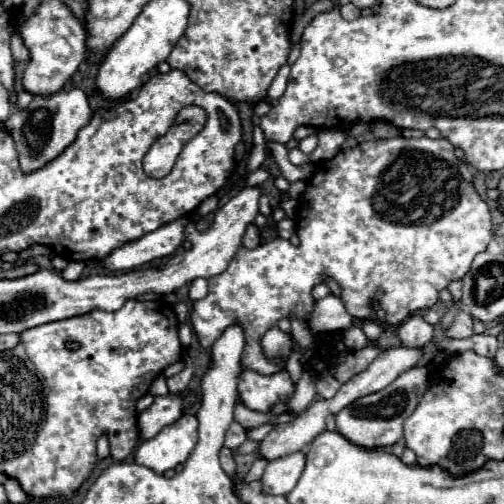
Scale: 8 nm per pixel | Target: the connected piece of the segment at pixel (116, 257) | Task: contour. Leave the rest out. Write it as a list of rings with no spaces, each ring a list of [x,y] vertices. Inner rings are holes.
[[[181,217],[173,223],[167,223],[165,227],[159,227],[157,231],[143,235],[141,239],[133,243],[125,243],[117,247],[117,251],[111,251],[105,259],[99,263],[109,271],[131,271],[145,263],[151,263],[153,259],[163,259],[175,253],[175,249],[183,243],[183,229],[187,225],[187,217]]]

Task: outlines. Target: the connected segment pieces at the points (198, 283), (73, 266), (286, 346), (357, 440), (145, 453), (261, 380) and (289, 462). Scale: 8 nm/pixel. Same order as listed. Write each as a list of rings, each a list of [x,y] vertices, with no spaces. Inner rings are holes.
[[[195,279],[189,287],[189,299],[197,301],[197,299],[203,299],[205,295],[207,295],[207,281],[205,279]]]
[[[71,261],[71,263],[67,265],[67,269],[63,271],[63,277],[65,277],[67,281],[77,281],[77,279],[81,277],[83,267],[85,267],[85,263],[81,263],[81,261]]]
[[[273,327],[263,335],[261,347],[263,347],[265,355],[269,355],[269,357],[277,357],[277,355],[287,357],[291,353],[291,337],[287,333],[283,333],[281,329]]]
[[[413,367],[403,375],[399,375],[389,387],[357,399],[355,403],[337,413],[335,419],[337,431],[353,445],[365,449],[379,449],[379,447],[385,449],[395,445],[403,437],[403,421],[409,417],[409,411],[413,413],[421,393],[427,389],[427,375],[429,375],[427,367]]]
[[[187,413],[161,429],[155,437],[145,439],[135,449],[135,463],[163,475],[169,469],[185,463],[189,453],[195,449],[197,443],[197,419],[189,417]]]
[[[245,369],[239,375],[239,391],[245,407],[253,411],[267,411],[273,403],[281,399],[291,399],[295,393],[295,385],[287,371],[265,377]]]
[[[295,451],[293,455],[285,455],[281,459],[269,461],[261,481],[265,493],[271,495],[287,495],[299,481],[303,469],[305,469],[305,453]]]

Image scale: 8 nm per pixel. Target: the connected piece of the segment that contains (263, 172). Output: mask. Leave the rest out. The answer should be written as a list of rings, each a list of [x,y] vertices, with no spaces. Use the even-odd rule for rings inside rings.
[[[260,167],[249,175],[247,179],[247,186],[253,187],[253,186],[261,185],[269,177],[270,177],[269,170],[266,168]]]

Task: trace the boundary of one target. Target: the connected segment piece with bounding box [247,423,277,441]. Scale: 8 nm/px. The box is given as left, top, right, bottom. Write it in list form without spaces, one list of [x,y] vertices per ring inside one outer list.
[[[263,423],[263,425],[259,425],[259,427],[255,427],[255,429],[251,429],[249,433],[247,433],[247,437],[249,439],[253,439],[253,441],[261,441],[269,431],[273,431],[273,427],[275,427],[277,423]]]

